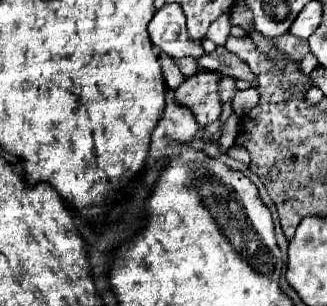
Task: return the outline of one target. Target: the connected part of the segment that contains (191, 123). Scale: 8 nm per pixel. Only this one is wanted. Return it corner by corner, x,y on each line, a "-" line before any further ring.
168,99
162,111
162,117
152,133
150,157
162,159
166,155
168,141
188,143
192,141
196,131
198,131
198,123
196,123
196,117
188,111
188,107
178,105
174,99

